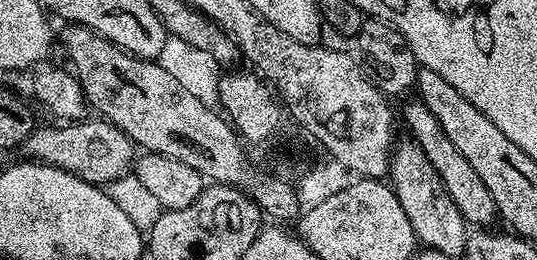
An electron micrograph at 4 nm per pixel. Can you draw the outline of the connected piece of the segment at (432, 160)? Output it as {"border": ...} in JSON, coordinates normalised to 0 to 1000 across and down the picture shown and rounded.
{"border":[[[765,385],[750,415],[749,454],[764,481],[762,527],[793,588],[799,627],[818,669],[827,723],[870,858],[883,877],[911,873],[918,858],[912,850],[922,850],[927,815],[924,785],[916,769],[916,738],[909,738],[909,723],[901,723],[901,692],[894,692],[894,673],[879,646],[879,631],[872,631],[872,615],[864,615],[860,588],[851,577],[849,554],[842,554],[842,538],[834,538],[827,492],[819,492],[819,462],[812,462],[812,446],[804,446],[804,431],[795,408],[777,385]]]}

